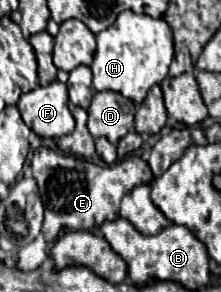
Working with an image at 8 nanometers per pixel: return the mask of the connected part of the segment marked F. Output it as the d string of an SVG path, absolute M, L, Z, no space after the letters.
M54 81L48 87L22 93L18 109L24 123L40 137L58 139L74 131L76 121L68 109L66 83Z

